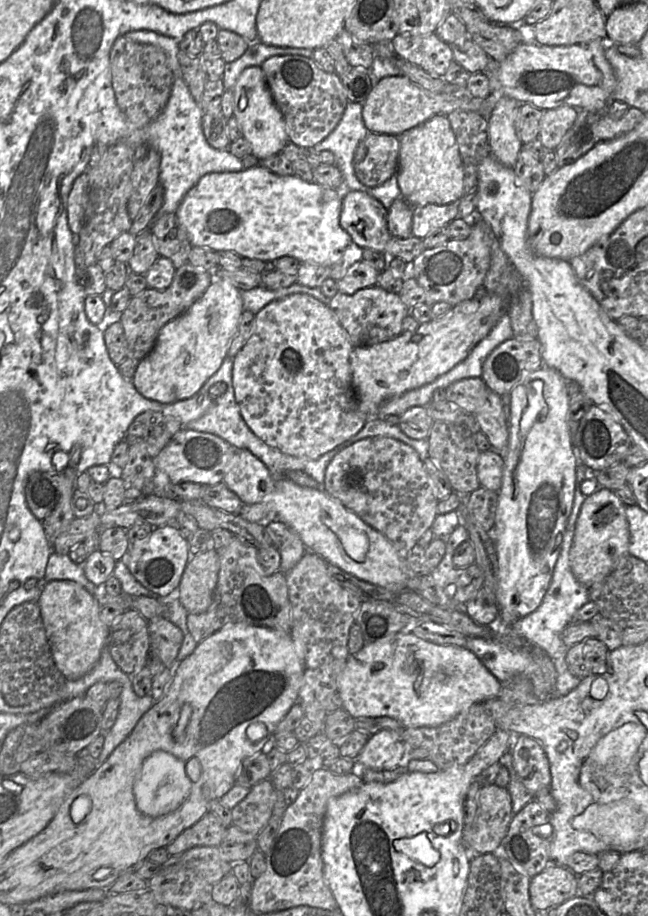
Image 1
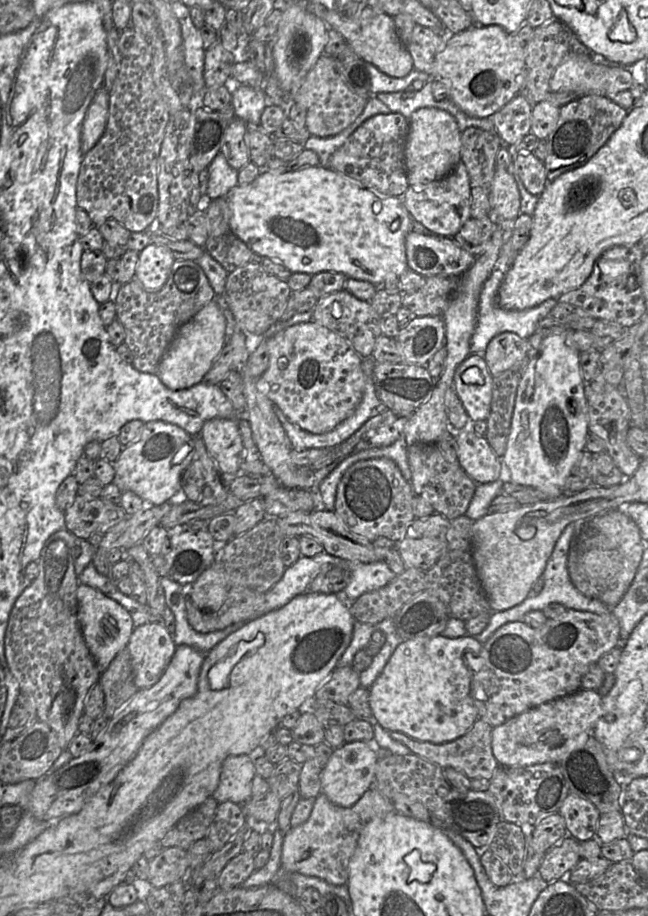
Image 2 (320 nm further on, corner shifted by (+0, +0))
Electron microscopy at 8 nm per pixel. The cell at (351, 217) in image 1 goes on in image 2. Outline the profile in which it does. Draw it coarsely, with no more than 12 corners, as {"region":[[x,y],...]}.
{"region":[[406,236],[408,269],[460,276],[476,260],[451,237]]}

